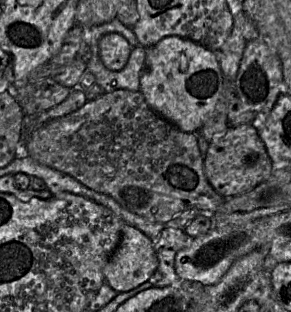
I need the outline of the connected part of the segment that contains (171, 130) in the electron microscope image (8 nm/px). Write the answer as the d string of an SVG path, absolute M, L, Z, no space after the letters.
M115 90L110 93L105 92L101 97L92 101L87 101L77 111L60 118L50 120L44 125L39 126L34 131L32 131L32 133L25 141L26 143L24 144L23 154L28 155L33 160L42 165L70 175L89 189L112 197L124 209L139 215L152 223L168 223L183 211L189 209L197 209L201 213L212 215L226 200L223 196L214 190L205 176L203 158L199 150L196 133L181 131L175 125L156 113L148 105L140 90Z

